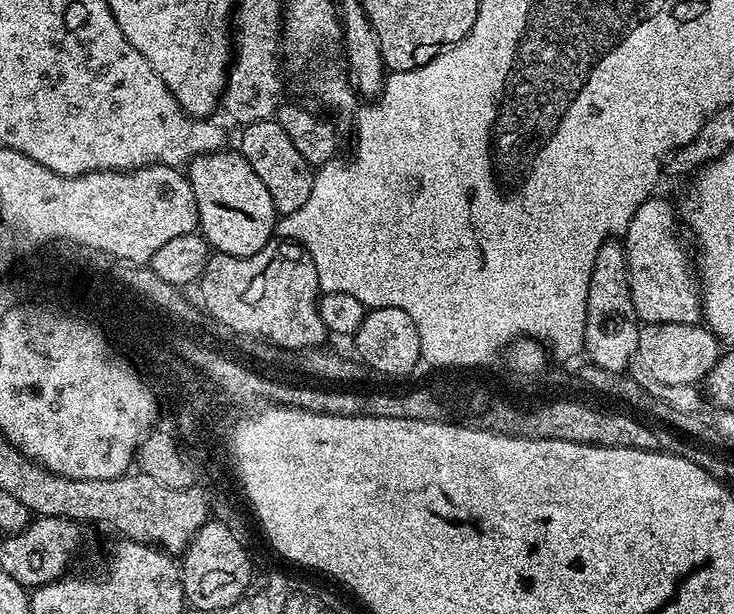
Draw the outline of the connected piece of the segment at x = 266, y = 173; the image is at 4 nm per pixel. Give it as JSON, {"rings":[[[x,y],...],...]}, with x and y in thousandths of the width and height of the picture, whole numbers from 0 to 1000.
{"rings":[[[353,195],[345,202],[331,204],[327,213],[327,252],[341,264],[346,283],[357,290],[362,300],[362,309],[368,309],[368,322],[373,329],[377,347],[383,353],[392,352],[401,342],[411,342],[417,322],[422,322],[422,309],[428,303],[428,274],[411,257],[401,231],[395,231],[390,212],[377,195]]]}

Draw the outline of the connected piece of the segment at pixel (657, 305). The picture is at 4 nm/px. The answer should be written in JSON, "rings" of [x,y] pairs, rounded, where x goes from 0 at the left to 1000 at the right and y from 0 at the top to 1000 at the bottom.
{"rings":[[[884,322],[880,329],[875,329],[875,336],[869,336],[869,342],[864,342],[864,355],[858,355],[856,371],[847,381],[858,479],[864,492],[866,518],[877,528],[954,528],[956,521],[956,471],[951,461],[950,445],[946,441],[944,425],[943,430],[937,425],[937,410],[926,399],[926,391],[921,386],[922,340],[914,339],[905,326],[894,324]]]}

